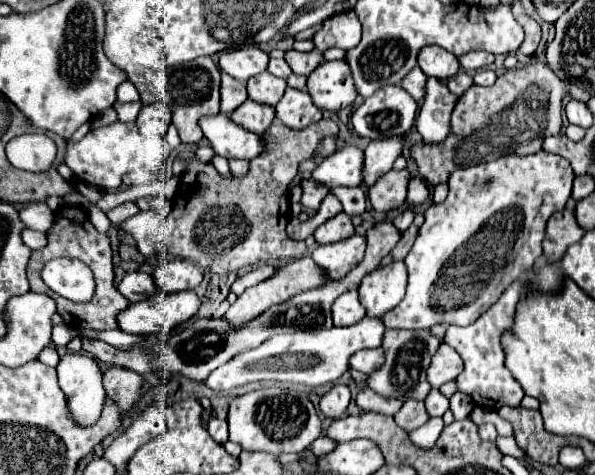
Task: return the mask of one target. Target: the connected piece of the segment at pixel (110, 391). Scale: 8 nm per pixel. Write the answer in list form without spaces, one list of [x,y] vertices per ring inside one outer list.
[[[110,366],[102,374],[102,384],[104,384],[106,396],[118,406],[118,410],[128,410],[134,404],[134,400],[140,396],[142,376],[128,368]]]

